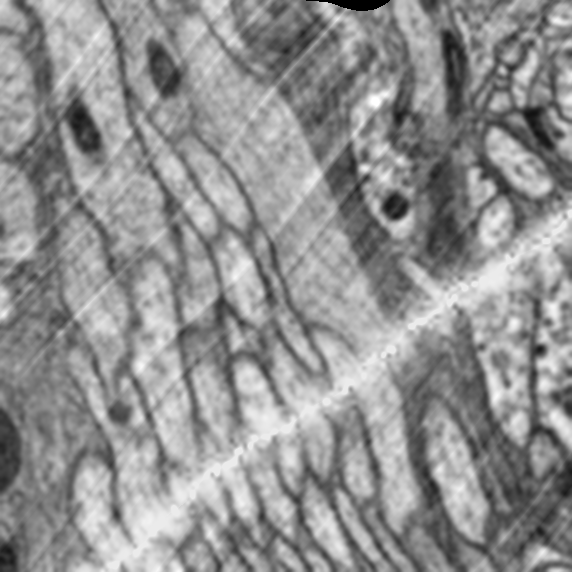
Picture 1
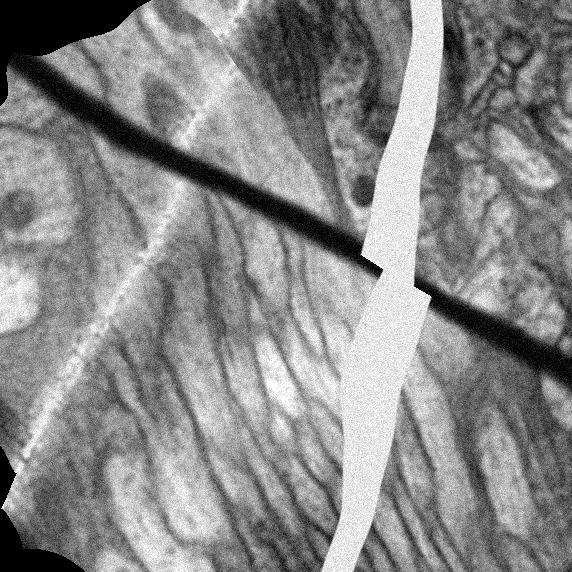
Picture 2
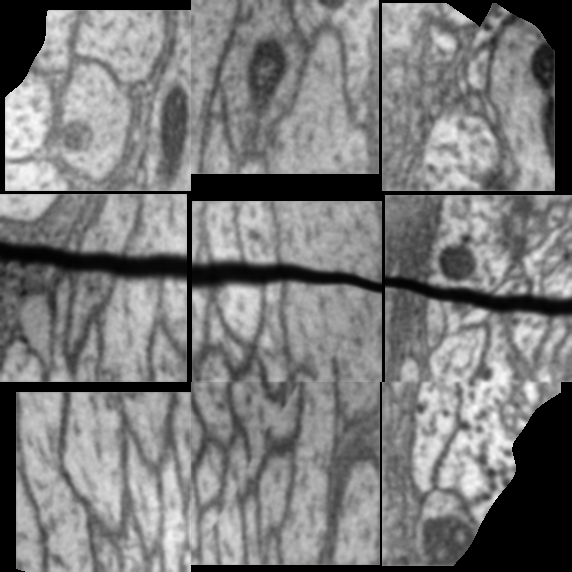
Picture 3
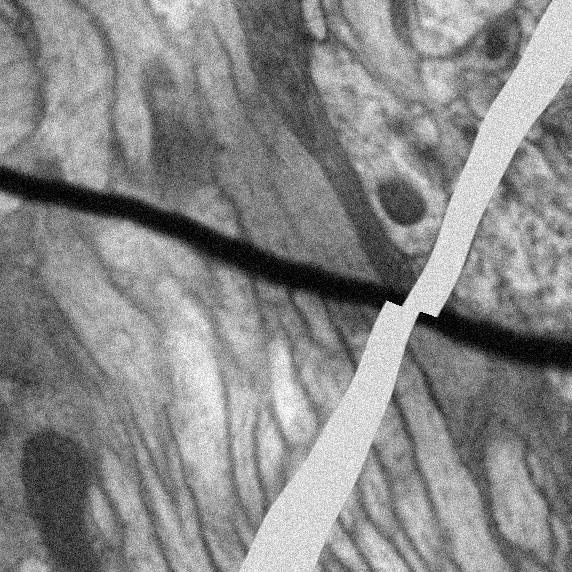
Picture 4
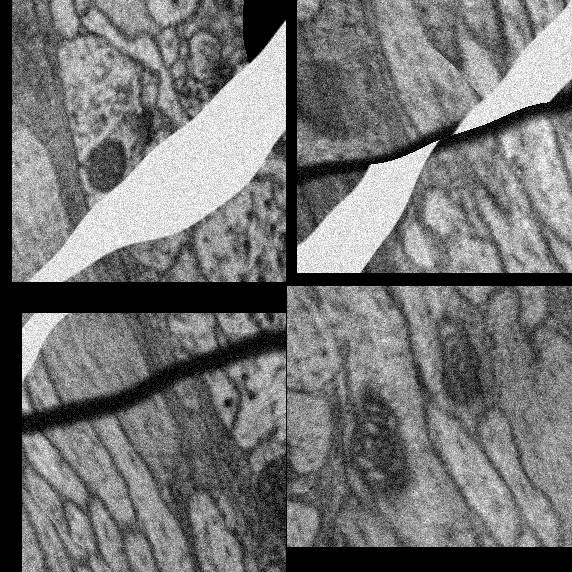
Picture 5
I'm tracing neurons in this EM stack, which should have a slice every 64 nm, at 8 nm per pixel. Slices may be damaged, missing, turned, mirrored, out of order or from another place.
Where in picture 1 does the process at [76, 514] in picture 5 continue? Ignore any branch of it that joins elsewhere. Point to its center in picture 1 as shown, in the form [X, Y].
[288, 452]

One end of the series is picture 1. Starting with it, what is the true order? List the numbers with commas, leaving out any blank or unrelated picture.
1, 2, 3, 4, 5

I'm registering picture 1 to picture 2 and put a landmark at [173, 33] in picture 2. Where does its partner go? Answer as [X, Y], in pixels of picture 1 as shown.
[169, 4]

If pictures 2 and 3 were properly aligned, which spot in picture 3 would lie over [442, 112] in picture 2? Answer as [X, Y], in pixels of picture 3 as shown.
[542, 220]

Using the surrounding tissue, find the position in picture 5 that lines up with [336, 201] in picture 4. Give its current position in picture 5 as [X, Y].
[53, 179]

